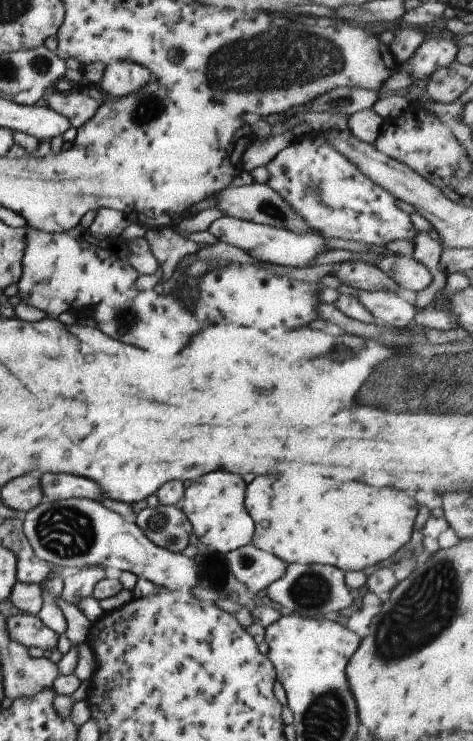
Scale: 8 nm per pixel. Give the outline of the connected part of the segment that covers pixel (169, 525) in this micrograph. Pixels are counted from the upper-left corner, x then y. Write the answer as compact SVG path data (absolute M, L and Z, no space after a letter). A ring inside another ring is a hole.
M176 505L146 507L137 514L135 523L156 546L172 552L186 550L189 538L194 534L190 520Z

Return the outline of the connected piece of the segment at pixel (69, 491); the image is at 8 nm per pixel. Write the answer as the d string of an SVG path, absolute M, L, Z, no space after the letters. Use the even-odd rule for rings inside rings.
M41 474L40 484L44 492L44 497L52 500L66 499L94 499L106 498L100 494L100 488L86 478L80 476L70 476L70 474Z

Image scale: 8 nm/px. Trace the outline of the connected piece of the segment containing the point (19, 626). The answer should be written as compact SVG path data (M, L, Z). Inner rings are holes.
M24 613L10 616L6 620L6 630L14 642L26 647L38 646L44 651L58 648L58 633L44 625L37 615Z

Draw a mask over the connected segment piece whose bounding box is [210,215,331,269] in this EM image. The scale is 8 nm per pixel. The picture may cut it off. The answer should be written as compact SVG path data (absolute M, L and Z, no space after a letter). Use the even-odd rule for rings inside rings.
M224 215L224 218L216 220L210 226L210 232L218 240L224 239L226 244L242 248L244 252L261 262L306 269L308 264L312 264L314 258L318 258L318 256L322 256L331 250L327 238L321 234L294 234L292 230L286 230L286 228L230 217L234 216Z

